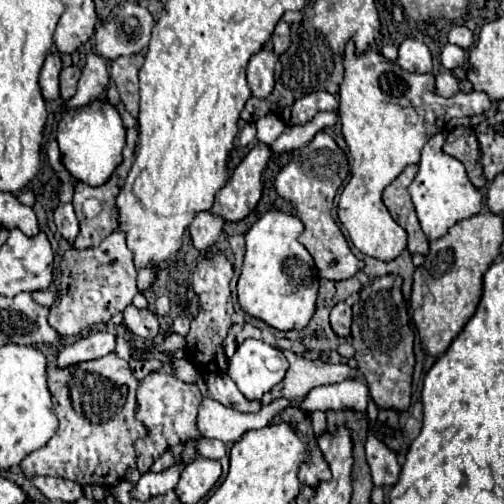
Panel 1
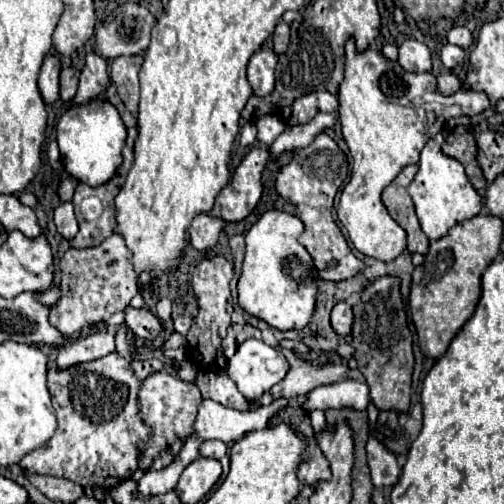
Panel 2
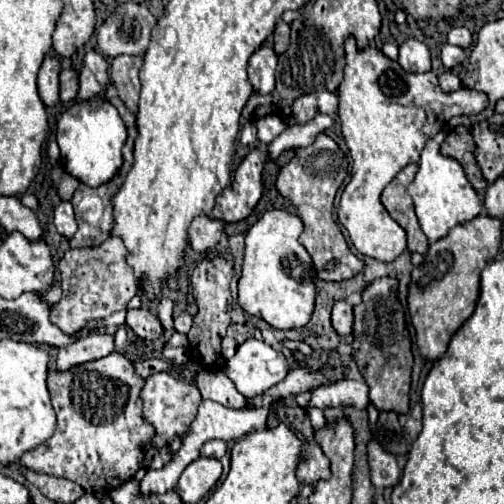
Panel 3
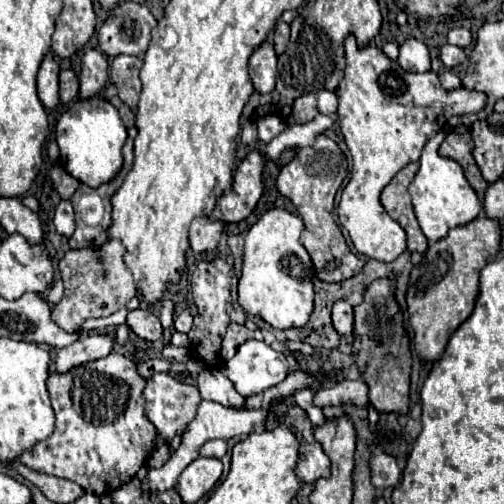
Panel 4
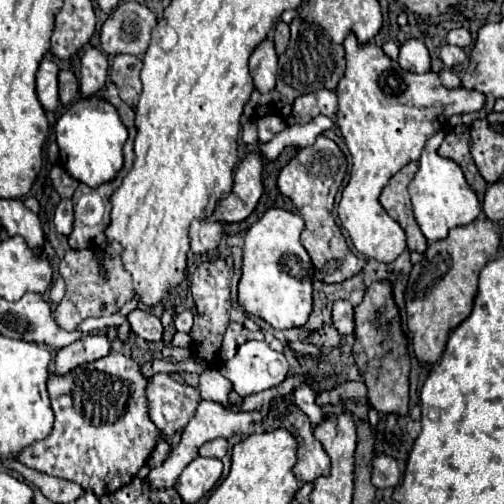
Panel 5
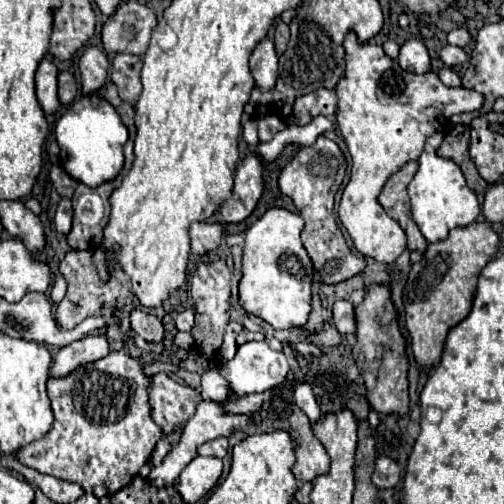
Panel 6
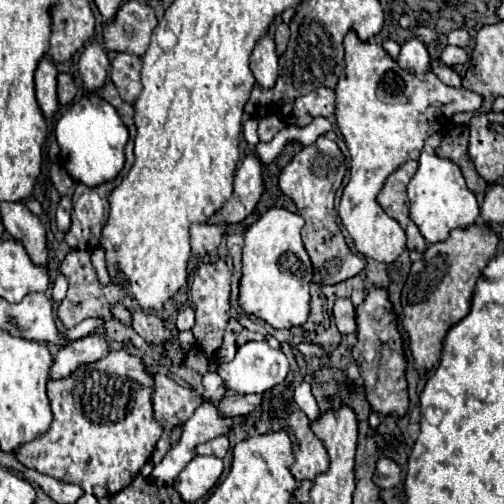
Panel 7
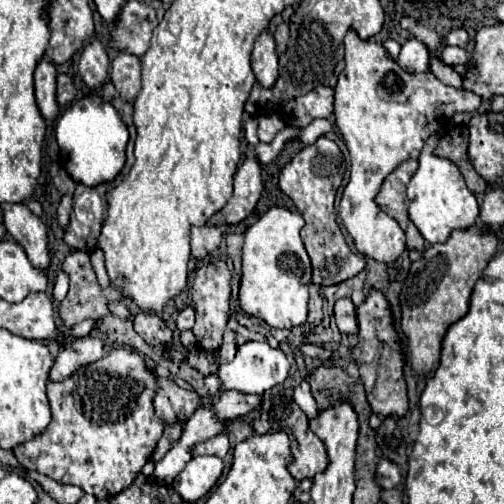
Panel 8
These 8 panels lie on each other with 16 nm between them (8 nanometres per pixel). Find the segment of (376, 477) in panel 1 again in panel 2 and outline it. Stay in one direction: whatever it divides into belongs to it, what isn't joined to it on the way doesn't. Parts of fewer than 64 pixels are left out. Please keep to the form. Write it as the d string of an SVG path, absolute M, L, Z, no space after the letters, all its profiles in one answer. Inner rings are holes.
M368 440L368 466L372 472L372 484L382 490L386 486L396 486L400 478L400 466L396 462L396 456L388 452L378 440Z

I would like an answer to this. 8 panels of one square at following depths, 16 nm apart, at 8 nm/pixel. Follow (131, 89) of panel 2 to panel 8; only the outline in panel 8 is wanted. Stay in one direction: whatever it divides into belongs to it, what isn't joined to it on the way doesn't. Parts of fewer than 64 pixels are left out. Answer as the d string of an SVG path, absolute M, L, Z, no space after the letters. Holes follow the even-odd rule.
M120 52L112 60L110 80L122 98L134 102L136 94L140 92L140 58L134 54Z

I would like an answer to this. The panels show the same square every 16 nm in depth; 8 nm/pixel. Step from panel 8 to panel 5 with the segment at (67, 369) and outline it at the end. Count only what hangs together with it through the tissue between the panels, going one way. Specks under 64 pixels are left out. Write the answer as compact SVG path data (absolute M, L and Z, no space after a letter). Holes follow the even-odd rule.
M88 334L70 346L64 346L58 350L54 358L54 376L64 376L72 372L80 364L88 364L94 360L104 358L110 352L110 340L104 334Z

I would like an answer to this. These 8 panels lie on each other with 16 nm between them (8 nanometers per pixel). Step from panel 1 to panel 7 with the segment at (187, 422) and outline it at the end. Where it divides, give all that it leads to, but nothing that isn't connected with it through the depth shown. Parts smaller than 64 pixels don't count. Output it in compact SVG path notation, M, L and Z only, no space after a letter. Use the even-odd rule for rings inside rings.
M156 374L156 390L152 396L154 414L164 428L186 422L202 402L202 396L196 390L178 386L174 380Z

